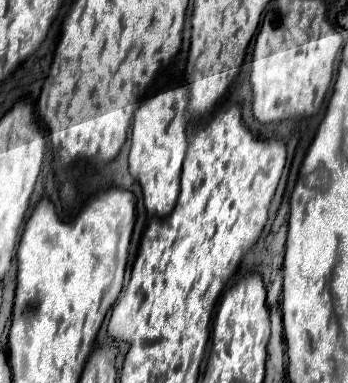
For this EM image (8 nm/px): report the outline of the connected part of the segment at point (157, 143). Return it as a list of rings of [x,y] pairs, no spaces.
[[[176,87],[158,92],[143,100],[132,123],[132,147],[130,147],[130,173],[140,181],[144,191],[144,203],[150,217],[168,217],[176,205],[180,191],[180,171],[186,155],[186,87]]]

